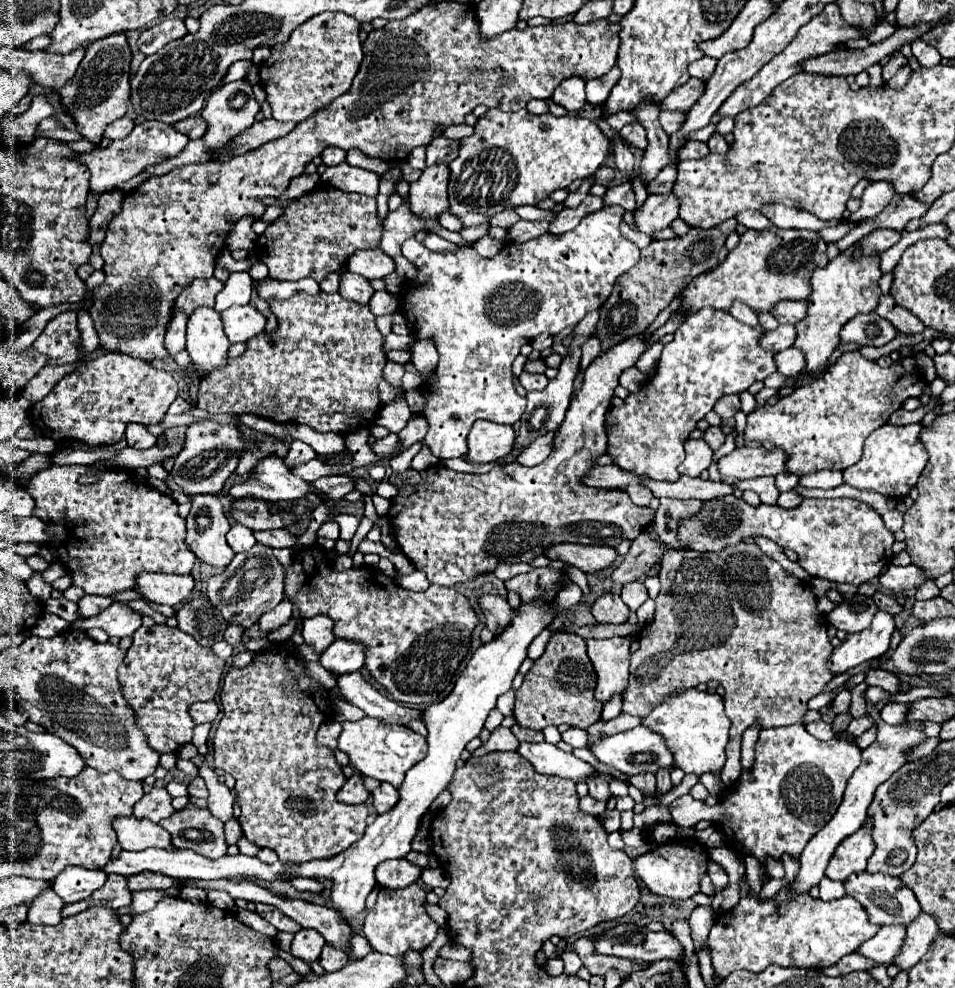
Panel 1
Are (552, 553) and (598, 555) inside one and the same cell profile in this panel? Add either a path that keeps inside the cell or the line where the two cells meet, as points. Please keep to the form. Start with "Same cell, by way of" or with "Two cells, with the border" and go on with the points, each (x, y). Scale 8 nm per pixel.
Same cell, by way of (575, 555)

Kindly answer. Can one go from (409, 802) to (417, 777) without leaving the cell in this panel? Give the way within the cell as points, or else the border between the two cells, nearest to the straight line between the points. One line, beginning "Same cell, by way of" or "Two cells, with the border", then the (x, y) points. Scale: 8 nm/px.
Same cell, by way of (415, 790)

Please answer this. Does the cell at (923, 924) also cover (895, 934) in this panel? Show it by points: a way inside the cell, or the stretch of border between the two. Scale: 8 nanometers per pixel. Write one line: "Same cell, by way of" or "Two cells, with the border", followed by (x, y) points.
Two cells, with the border (892, 963), (892, 961), (900, 954), (901, 948), (903, 947), (907, 933), (906, 927)

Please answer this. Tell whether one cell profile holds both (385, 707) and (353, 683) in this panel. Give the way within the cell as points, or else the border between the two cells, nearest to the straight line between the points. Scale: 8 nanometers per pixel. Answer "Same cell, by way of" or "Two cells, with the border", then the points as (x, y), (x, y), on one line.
Same cell, by way of (385, 706)

